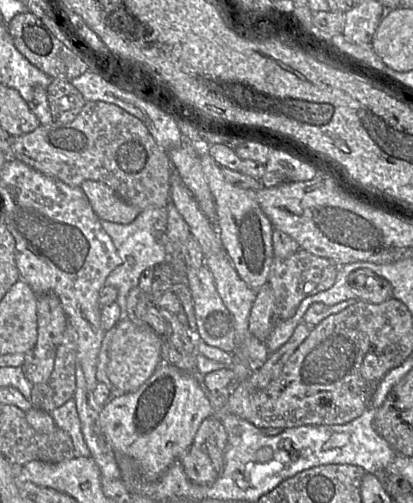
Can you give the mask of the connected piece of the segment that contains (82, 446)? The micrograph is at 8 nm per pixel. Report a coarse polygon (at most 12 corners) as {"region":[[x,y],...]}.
{"region":[[75,399],[48,413],[71,437],[75,456],[91,457]]}

